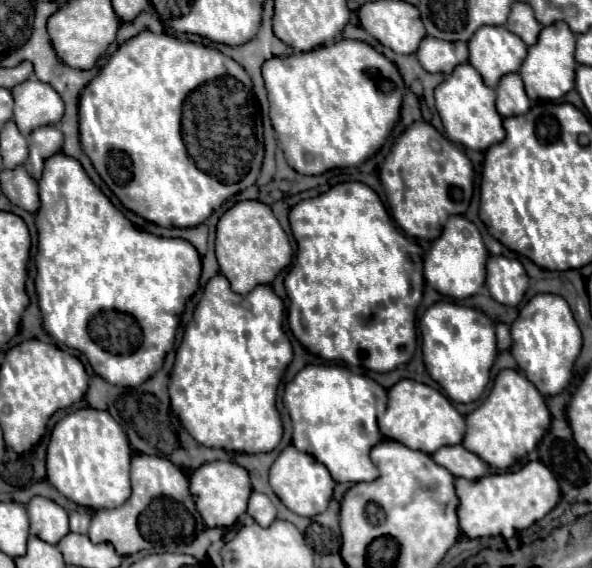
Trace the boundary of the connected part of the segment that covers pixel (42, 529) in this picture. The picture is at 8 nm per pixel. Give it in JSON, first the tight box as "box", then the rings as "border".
{"box":[27,497,69,543],"border":[[[33,497],[27,503],[27,513],[31,521],[31,533],[47,543],[59,543],[65,533],[69,533],[67,511],[47,497]]]}

